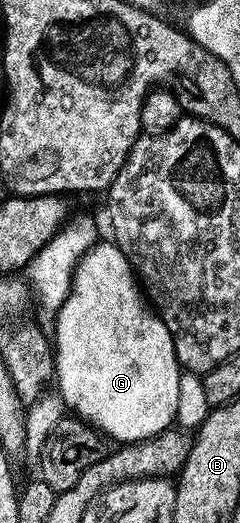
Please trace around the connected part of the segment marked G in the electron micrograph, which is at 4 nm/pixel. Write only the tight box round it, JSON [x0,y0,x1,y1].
[54,241,182,444]

